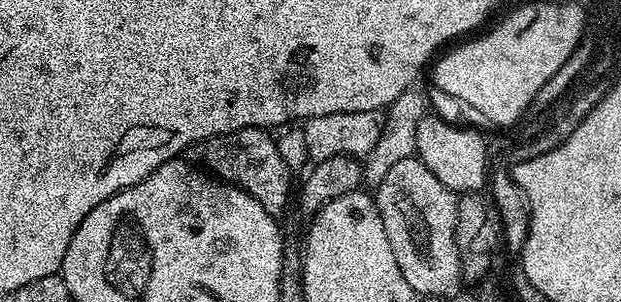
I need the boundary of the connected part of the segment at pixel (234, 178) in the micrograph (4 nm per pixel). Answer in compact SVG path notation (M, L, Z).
M245 128L229 132L223 136L213 136L211 140L204 140L193 145L193 159L209 175L219 179L223 184L233 184L235 188L244 190L268 210L268 214L275 218L281 217L281 212L292 204L292 188L290 192L290 164L280 158L278 141L271 138L265 128Z

